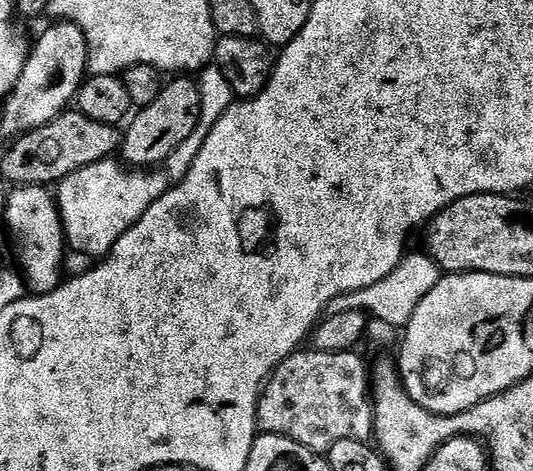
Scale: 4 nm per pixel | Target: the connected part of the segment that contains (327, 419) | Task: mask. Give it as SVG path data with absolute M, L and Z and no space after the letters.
M300 350L282 360L259 395L258 431L284 436L316 454L326 454L337 442L370 441L375 434L371 372L357 353Z

